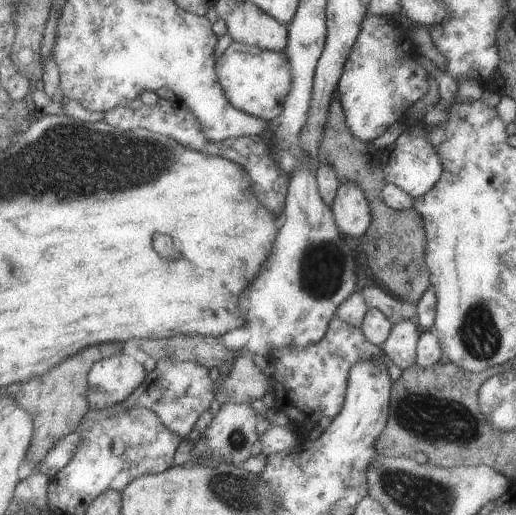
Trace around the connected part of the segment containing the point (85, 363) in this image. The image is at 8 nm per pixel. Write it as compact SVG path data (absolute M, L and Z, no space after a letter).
M101 344L92 346L75 356L65 359L61 364L43 376L32 378L28 383L21 384L16 394L16 401L27 409L36 426L35 434L28 452L28 458L39 472L40 464L57 443L78 429L85 416L90 412L91 405L88 399L90 389L89 375L93 366L104 358L118 355L123 352L123 344Z

